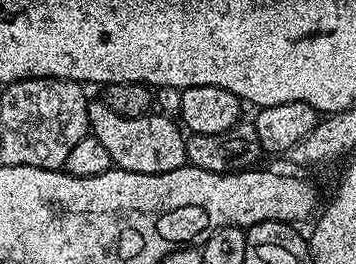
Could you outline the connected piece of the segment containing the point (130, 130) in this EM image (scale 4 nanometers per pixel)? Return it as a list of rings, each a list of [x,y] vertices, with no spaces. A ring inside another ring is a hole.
[[[102,100],[88,101],[90,134],[108,152],[111,163],[119,170],[141,174],[163,174],[187,165],[186,139],[183,127],[161,112],[149,112],[135,118],[125,118],[107,108]]]

